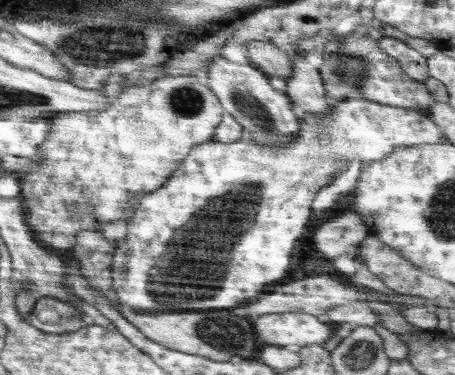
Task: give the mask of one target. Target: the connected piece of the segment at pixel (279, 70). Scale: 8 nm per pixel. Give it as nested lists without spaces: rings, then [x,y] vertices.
[[[250,41],[245,46],[249,60],[270,77],[287,78],[291,73],[293,66],[289,53],[266,41]]]

